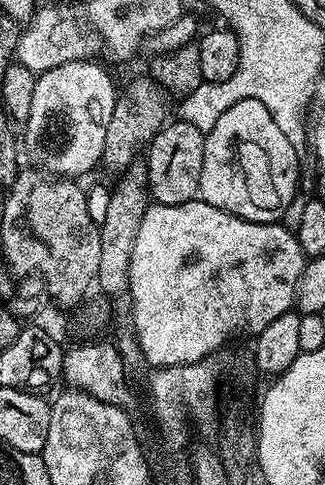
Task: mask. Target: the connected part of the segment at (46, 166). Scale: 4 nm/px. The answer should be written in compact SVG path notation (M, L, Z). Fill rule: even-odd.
M91 59L66 62L66 66L56 66L54 70L39 73L34 86L34 103L30 106L28 131L28 152L37 169L56 178L81 178L92 167L99 165L106 146L106 128L110 122L118 95L118 88L112 85L108 72Z

